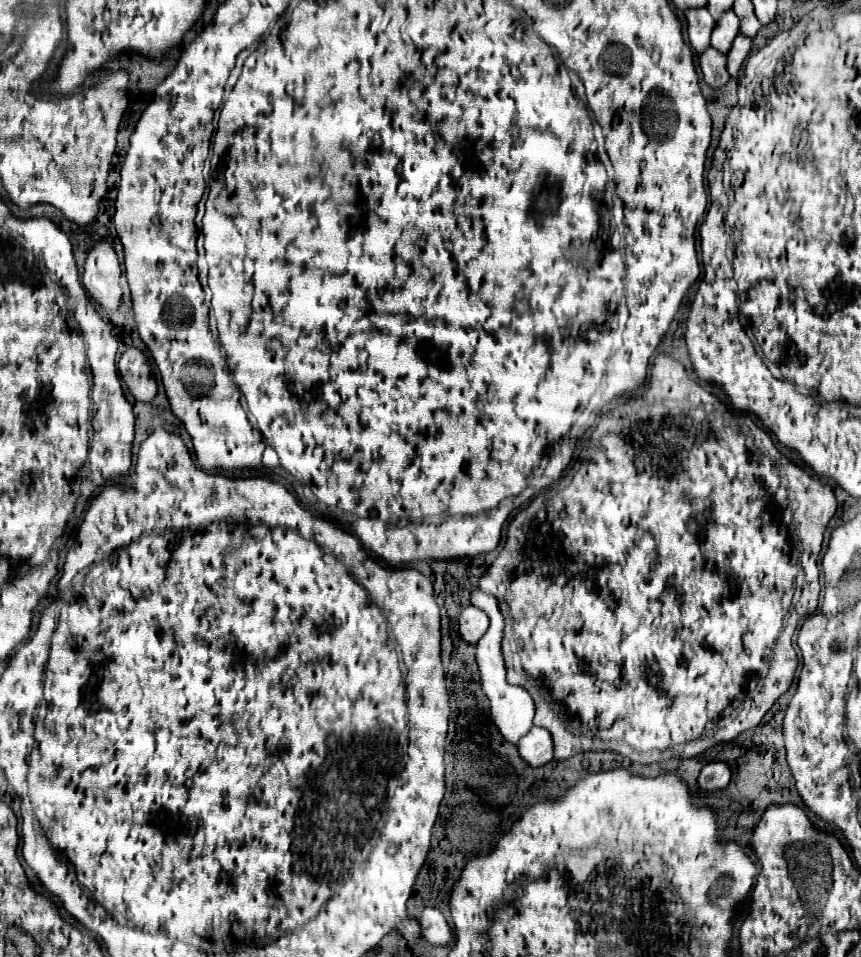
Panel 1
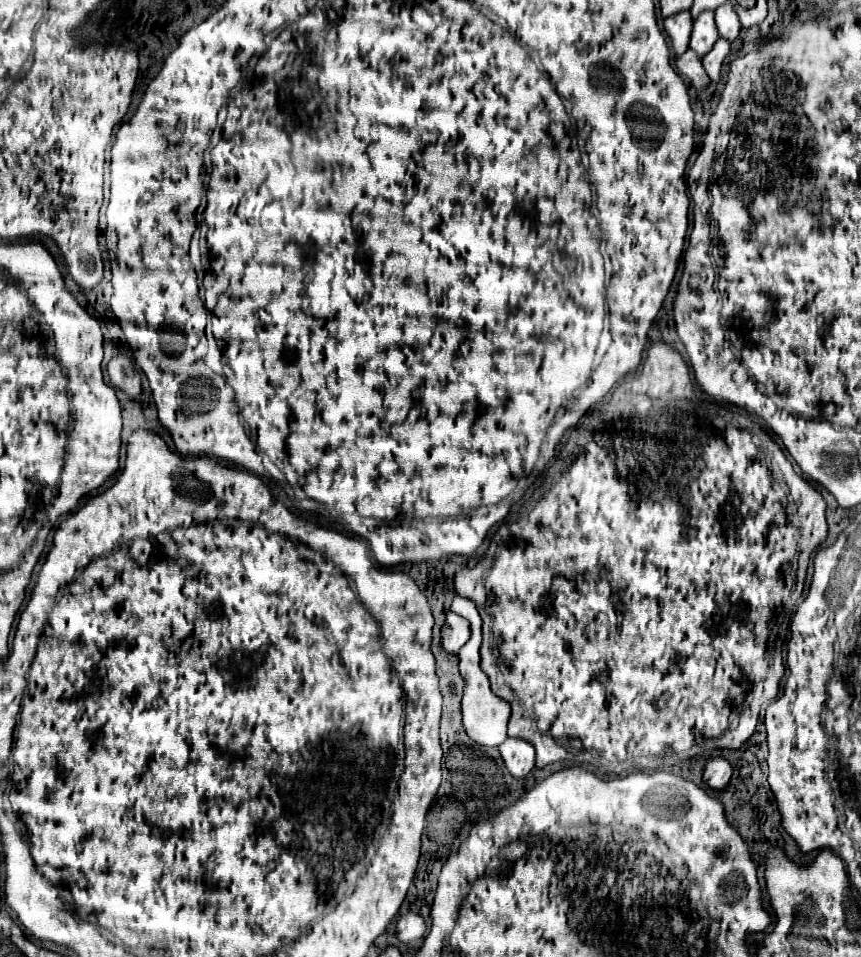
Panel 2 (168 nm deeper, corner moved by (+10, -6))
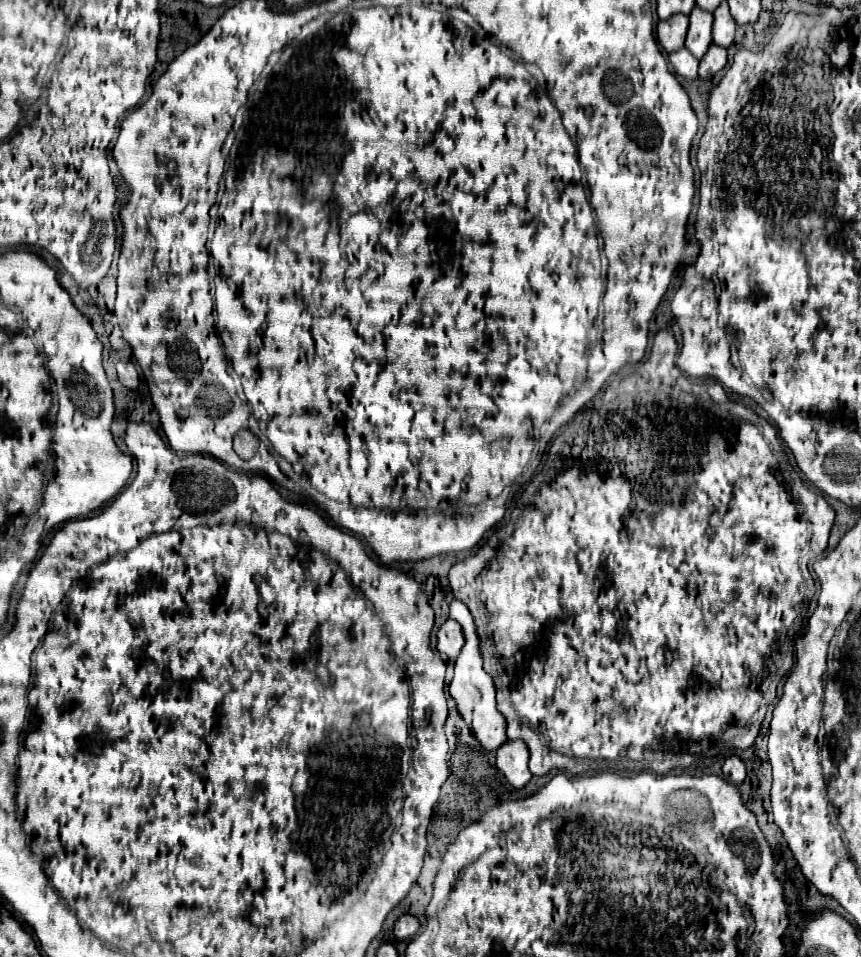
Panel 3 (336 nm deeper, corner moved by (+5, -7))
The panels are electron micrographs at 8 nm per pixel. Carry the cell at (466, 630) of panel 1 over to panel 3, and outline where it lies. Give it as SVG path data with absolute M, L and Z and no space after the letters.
M452 618L446 620L438 630L438 646L436 646L438 652L450 660L456 660L462 646L464 646L464 634L460 630L460 624L454 622Z

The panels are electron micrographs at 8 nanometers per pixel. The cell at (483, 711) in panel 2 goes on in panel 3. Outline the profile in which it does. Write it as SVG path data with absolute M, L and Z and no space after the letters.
M452 600L450 602L450 618L460 622L464 638L466 638L464 650L460 652L460 656L456 660L456 666L454 666L454 678L450 682L450 694L456 700L458 712L464 718L464 722L468 724L470 732L474 734L474 738L482 744L484 750L494 752L508 740L508 736L506 736L506 718L496 708L496 686L494 686L494 680L482 668L484 658L482 658L482 652L480 652L480 638L476 634L476 624L474 624L474 618L472 618L470 610L460 600Z

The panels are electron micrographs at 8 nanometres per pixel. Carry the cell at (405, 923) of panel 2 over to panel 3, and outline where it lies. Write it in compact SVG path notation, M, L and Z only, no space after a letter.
M404 914L394 924L394 936L396 940L410 940L420 930L420 920L412 914Z

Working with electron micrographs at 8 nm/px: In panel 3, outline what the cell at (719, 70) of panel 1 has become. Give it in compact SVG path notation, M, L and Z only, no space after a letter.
M682 48L682 50L678 50L678 52L672 52L668 58L670 58L674 70L676 70L682 78L688 78L688 80L696 80L696 78L698 78L698 64L700 64L700 62L698 62L686 48Z

